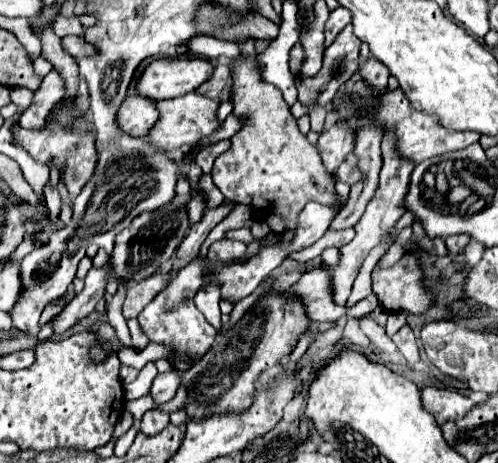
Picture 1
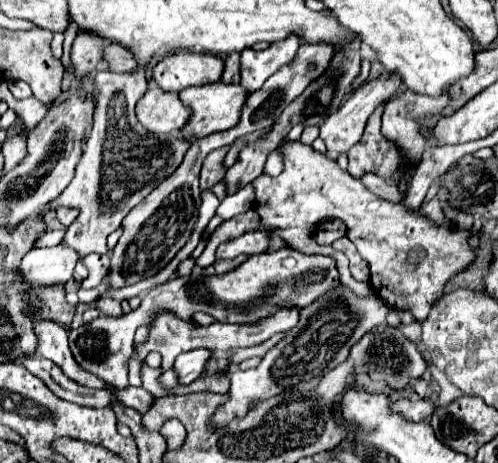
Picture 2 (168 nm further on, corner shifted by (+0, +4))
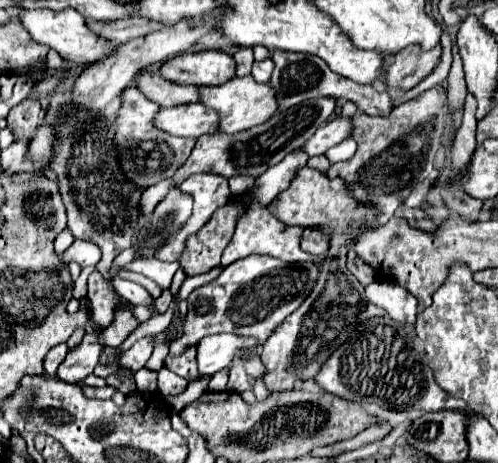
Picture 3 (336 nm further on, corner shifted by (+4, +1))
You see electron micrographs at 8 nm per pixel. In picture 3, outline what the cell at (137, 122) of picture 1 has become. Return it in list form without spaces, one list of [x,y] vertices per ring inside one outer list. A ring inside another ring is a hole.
[[[182,104],[174,108],[162,108],[156,116],[156,126],[174,136],[200,138],[204,134],[218,132],[220,118],[216,110],[204,104]]]

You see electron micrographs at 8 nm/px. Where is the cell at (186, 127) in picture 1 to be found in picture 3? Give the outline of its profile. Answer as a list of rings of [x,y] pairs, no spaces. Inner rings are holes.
[[[252,76],[232,78],[222,86],[202,86],[200,98],[202,98],[202,104],[214,108],[220,114],[220,130],[228,134],[264,124],[270,116],[278,112],[278,100],[276,100],[276,92],[272,90],[272,86],[254,82]]]

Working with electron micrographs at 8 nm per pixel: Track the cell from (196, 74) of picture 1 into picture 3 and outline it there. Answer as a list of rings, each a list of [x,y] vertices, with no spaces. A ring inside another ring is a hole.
[[[220,50],[186,52],[166,60],[160,74],[176,84],[220,86],[236,76],[236,62],[232,62],[230,54]]]

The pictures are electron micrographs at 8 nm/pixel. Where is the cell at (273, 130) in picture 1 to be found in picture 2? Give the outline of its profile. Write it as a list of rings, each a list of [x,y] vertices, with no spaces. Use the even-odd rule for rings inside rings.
[[[284,141],[280,143],[278,149],[284,157],[284,171],[278,177],[270,177],[262,173],[260,177],[252,181],[252,187],[256,189],[254,211],[260,215],[262,225],[272,227],[274,231],[292,229],[292,227],[310,229],[316,223],[322,223],[328,219],[342,219],[348,227],[346,237],[356,245],[362,259],[370,265],[372,289],[378,295],[384,293],[392,297],[388,299],[390,309],[410,311],[416,317],[416,321],[422,323],[428,317],[432,303],[436,303],[440,293],[444,293],[444,283],[454,273],[462,271],[476,259],[474,249],[468,245],[468,237],[470,237],[468,231],[458,231],[454,227],[448,229],[446,225],[438,227],[426,217],[422,217],[420,213],[406,209],[402,203],[390,203],[374,195],[360,183],[360,179],[354,179],[348,171],[342,171],[334,159],[326,157],[324,153],[318,153],[312,145],[304,145],[302,141]]]

